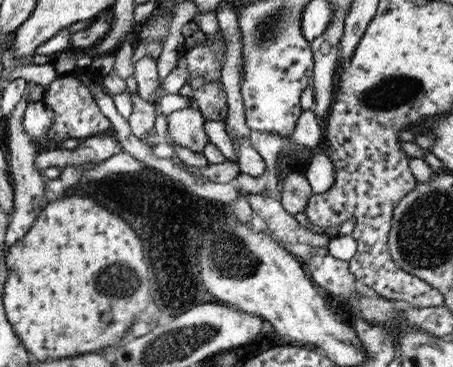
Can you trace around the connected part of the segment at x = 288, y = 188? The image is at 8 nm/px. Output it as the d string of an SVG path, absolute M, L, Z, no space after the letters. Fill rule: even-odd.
M299 171L289 173L282 180L281 191L275 192L281 207L291 215L301 213L307 205L307 199L312 194L304 173L299 173Z

